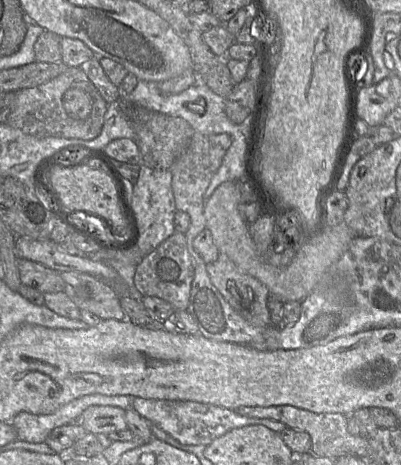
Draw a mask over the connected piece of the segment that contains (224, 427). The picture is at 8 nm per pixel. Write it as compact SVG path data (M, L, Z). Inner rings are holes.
M136 397L131 406L141 417L149 420L183 445L209 445L216 438L228 431L248 425L263 425L280 433L287 426L267 418L249 418L235 410L212 404L182 400L155 400Z

